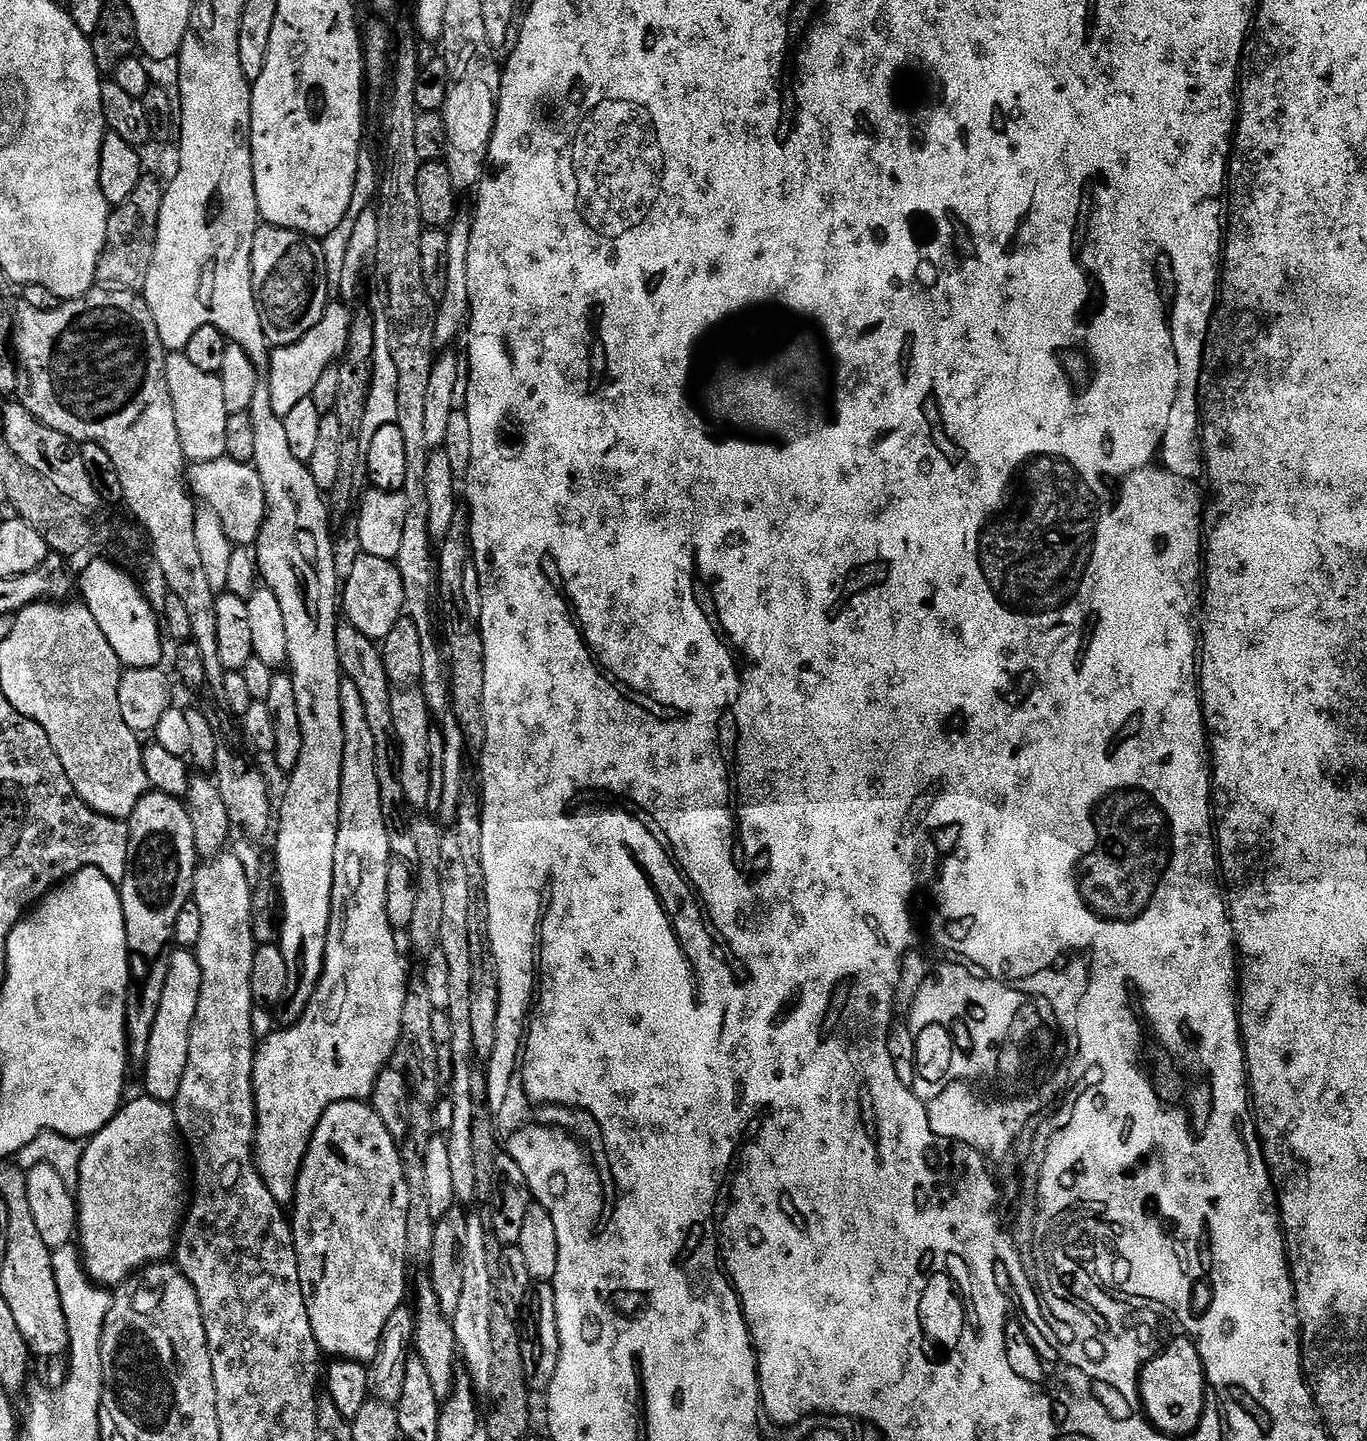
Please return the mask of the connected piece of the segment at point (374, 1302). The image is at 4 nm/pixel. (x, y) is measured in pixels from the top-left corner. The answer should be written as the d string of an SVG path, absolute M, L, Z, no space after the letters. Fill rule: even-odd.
M343 1100L330 1105L326 1114L322 1114L312 1135L306 1158L302 1162L292 1210L290 1223L298 1258L300 1281L306 1293L310 1326L314 1330L314 1338L318 1342L321 1353L328 1358L371 1362L380 1352L380 1340L384 1337L386 1322L390 1322L390 1314L394 1314L394 1310L398 1310L405 1303L404 1287L408 1284L408 1264L410 1265L406 1242L406 1210L410 1210L410 1194L404 1173L404 1163L400 1157L400 1144L390 1134L390 1130L386 1130L386 1125L382 1123L382 1118L378 1118L371 1103L362 1100Z

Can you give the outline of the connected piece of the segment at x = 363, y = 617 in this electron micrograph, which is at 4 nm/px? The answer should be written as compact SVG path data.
M374 554L357 557L348 572L348 581L342 584L342 612L348 615L345 616L347 623L358 626L366 638L382 642L404 616L402 574L398 572L395 560L374 558Z

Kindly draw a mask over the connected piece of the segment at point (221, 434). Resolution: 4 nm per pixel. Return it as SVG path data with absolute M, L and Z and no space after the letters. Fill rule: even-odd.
M173 352L164 357L164 373L174 402L174 422L178 422L178 434L182 442L185 461L201 464L226 457L226 422L230 413L226 410L226 398L222 398L222 382L217 374L197 370L183 352Z

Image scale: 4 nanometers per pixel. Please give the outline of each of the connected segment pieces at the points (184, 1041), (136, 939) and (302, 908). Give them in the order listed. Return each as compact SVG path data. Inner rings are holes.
M195 951L174 952L166 960L168 973L162 986L162 1002L158 1006L158 1018L154 1018L150 1050L142 1065L143 1091L164 1104L172 1104L178 1090L182 1090L182 1074L186 1074L186 1062L190 1058L190 1030L194 1026L194 1014L198 1010L198 994L202 994L202 966L198 966Z
M155 790L145 792L136 809L132 811L127 825L128 854L132 861L124 883L119 885L118 891L126 922L128 951L135 955L137 952L140 956L162 955L163 957L169 951L168 943L171 945L175 941L176 923L178 914L182 914L182 906L189 904L194 896L198 867L194 826L190 822L190 814L183 799L167 796Z
M257 383L254 402L250 409L254 418L255 449L252 464L262 478L266 490L266 514L260 536L256 539L256 566L263 583L278 598L282 606L282 619L286 622L287 667L294 682L294 699L298 701L298 722L302 722L302 754L298 766L287 777L288 789L284 801L278 804L278 827L276 832L276 869L282 897L282 927L280 949L286 958L286 970L290 970L290 982L286 982L284 1001L279 1006L280 1024L291 1026L306 1010L318 982L322 978L326 942L332 909L334 886L334 846L338 842L340 825L340 791L342 790L342 762L344 761L344 727L342 726L342 673L338 662L338 580L336 584L336 556L332 553L332 536L328 533L330 508L325 493L320 491L305 461L294 458L290 442L286 438L283 416L274 414L270 404L267 383Z

